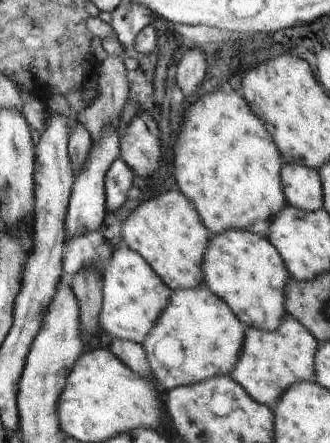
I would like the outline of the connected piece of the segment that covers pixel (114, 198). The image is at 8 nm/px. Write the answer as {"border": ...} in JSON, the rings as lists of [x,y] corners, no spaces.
{"border":[[[114,159],[105,174],[106,212],[116,212],[126,202],[126,192],[134,186],[133,170],[123,161]]]}

